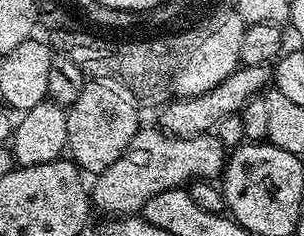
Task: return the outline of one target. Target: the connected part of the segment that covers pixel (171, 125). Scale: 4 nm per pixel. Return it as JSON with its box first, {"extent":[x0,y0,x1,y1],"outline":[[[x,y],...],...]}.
{"extent":[160,65,273,137],"outline":[[[241,65],[231,75],[227,75],[227,79],[223,79],[223,83],[219,83],[219,87],[211,87],[211,91],[203,91],[203,95],[195,95],[194,97],[177,97],[170,100],[165,110],[162,108],[160,128],[168,133],[170,137],[194,137],[200,133],[208,133],[216,130],[219,119],[227,119],[227,115],[240,114],[241,108],[249,102],[251,97],[255,97],[266,92],[267,86],[273,80],[273,65]]]}

